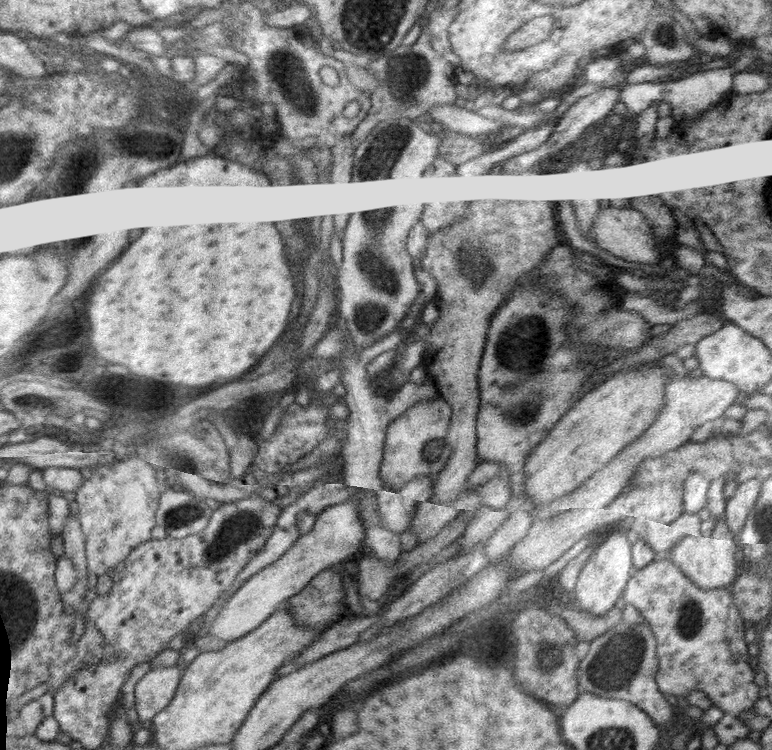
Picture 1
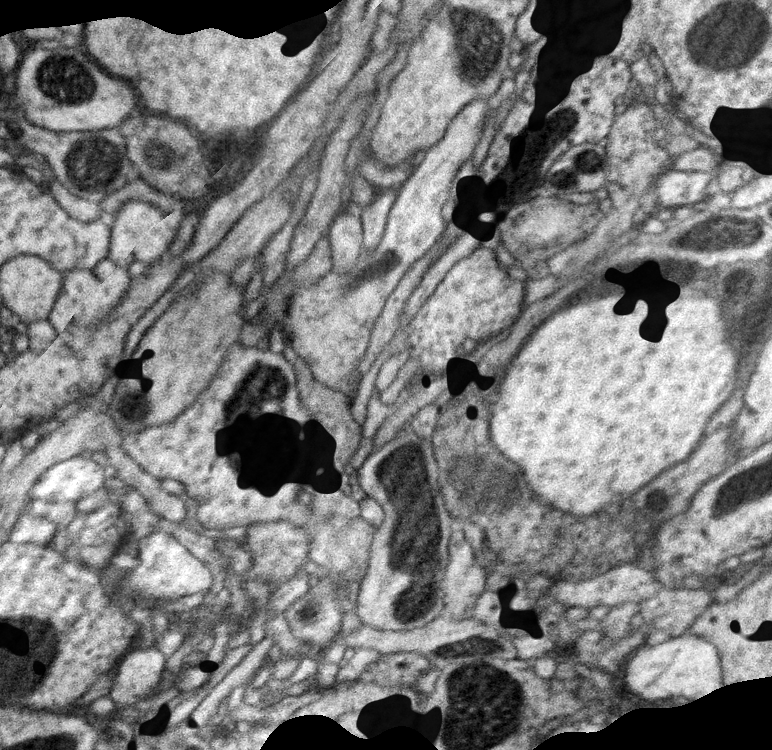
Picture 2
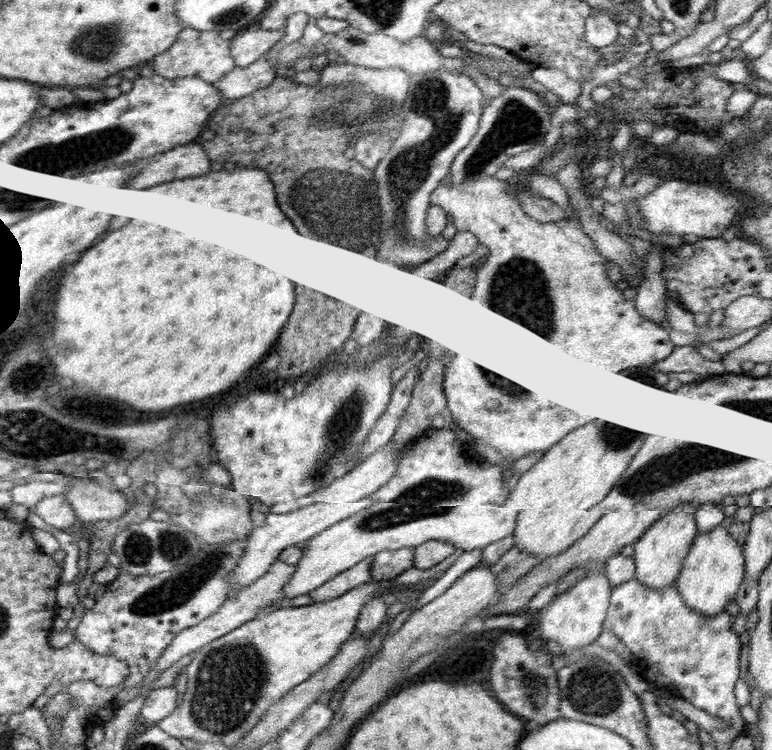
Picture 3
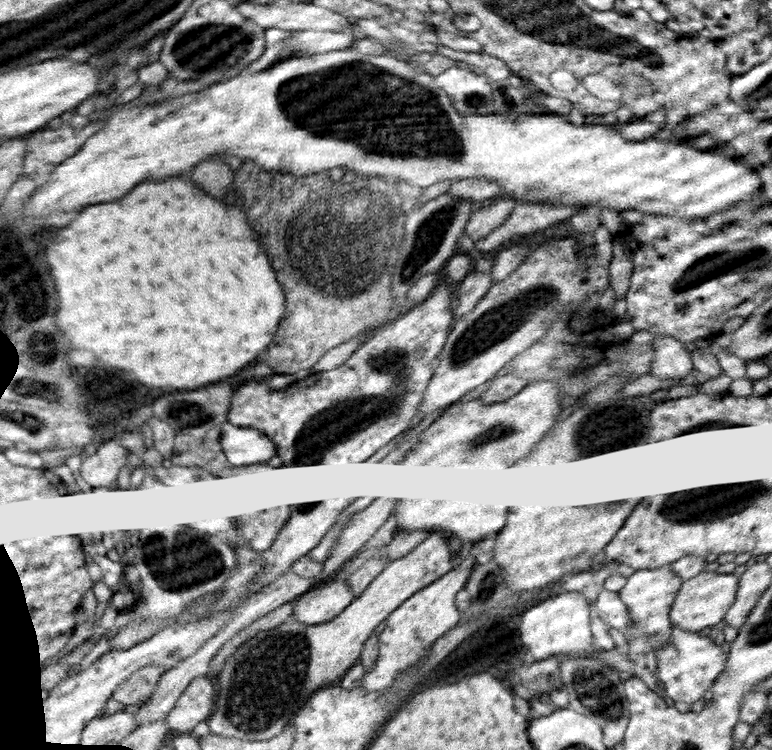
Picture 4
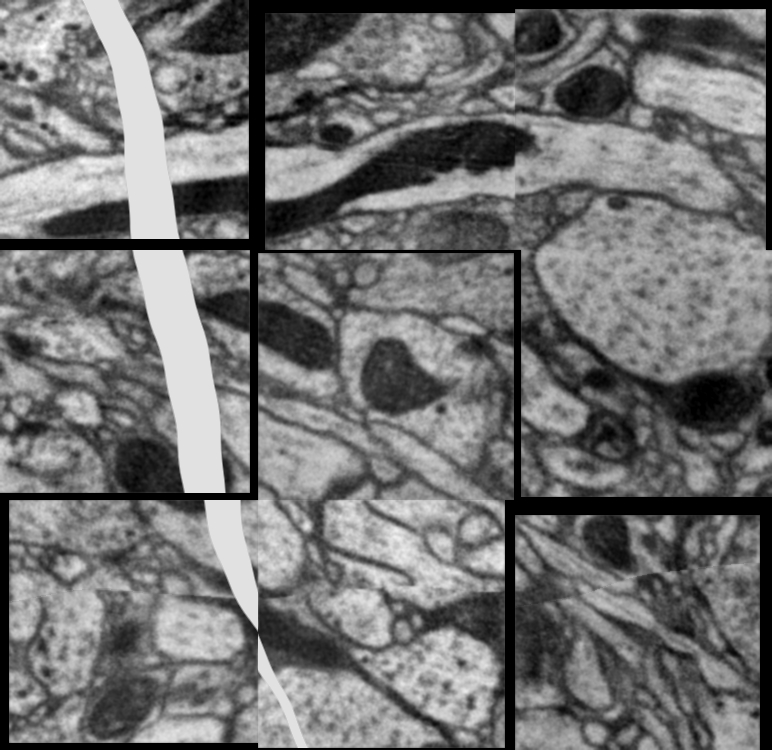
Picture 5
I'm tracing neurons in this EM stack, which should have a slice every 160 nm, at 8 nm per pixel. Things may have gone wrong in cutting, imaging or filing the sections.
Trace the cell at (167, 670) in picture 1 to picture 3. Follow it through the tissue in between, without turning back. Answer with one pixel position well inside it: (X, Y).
(159, 704)

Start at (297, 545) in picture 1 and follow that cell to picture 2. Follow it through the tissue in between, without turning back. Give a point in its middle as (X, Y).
(329, 323)

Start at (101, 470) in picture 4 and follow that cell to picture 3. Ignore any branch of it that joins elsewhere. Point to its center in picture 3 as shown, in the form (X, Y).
(55, 511)

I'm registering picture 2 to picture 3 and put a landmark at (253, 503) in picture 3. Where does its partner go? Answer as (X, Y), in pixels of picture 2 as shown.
(493, 246)

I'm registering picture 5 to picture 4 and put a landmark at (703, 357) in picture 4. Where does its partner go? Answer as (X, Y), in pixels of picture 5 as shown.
(36, 380)

